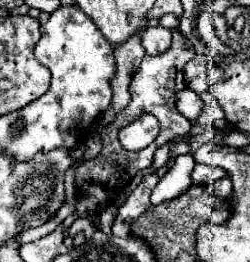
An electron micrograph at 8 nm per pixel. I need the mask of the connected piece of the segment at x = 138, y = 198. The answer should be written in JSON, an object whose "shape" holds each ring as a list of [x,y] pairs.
{"shape":[[[156,173],[144,177],[144,181],[140,181],[140,185],[124,201],[124,205],[118,211],[116,223],[112,227],[112,233],[116,237],[123,238],[126,235],[130,235],[130,223],[132,223],[132,219],[138,219],[140,215],[144,215],[144,211],[148,211],[148,207],[150,207],[150,193],[156,187],[156,183],[158,183]]]}

